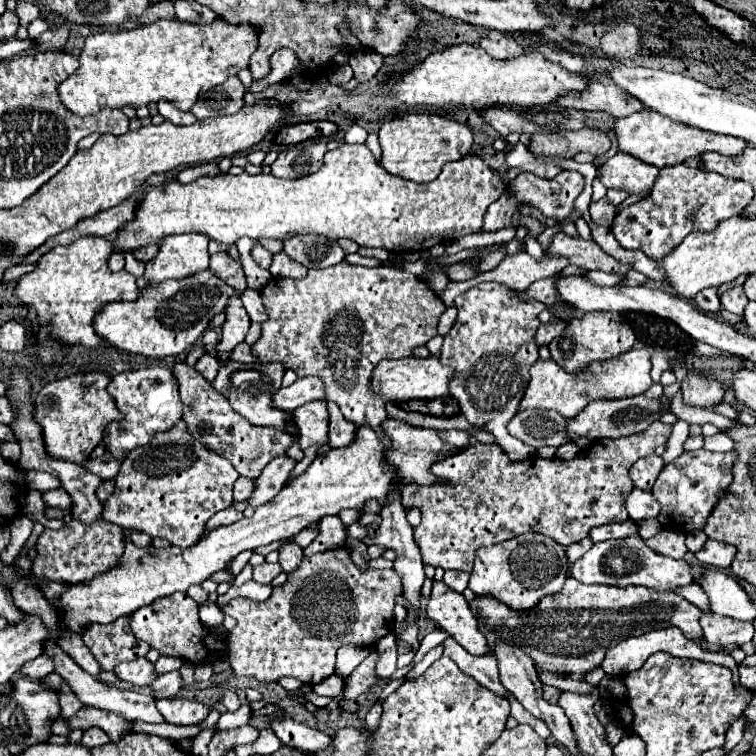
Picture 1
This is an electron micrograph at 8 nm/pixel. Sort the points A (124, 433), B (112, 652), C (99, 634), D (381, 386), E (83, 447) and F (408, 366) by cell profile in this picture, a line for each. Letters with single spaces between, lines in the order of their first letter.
A
B C
D F
E

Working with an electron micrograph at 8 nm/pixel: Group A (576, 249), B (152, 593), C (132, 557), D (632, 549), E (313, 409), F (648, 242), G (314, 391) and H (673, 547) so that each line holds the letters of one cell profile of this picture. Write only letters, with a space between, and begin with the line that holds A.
A
B C
D
E
F
G
H

